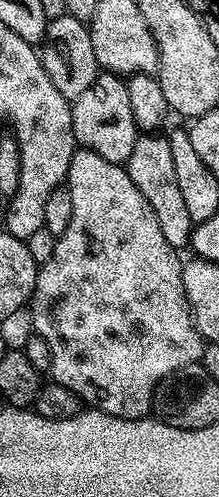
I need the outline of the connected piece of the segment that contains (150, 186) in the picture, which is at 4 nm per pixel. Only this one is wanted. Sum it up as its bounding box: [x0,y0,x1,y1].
[126,133,194,249]

